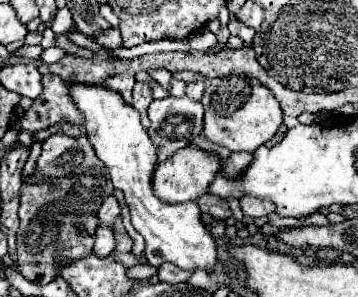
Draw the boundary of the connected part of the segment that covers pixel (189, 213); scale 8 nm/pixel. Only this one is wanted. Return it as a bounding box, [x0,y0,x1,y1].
[69,84,217,272]

